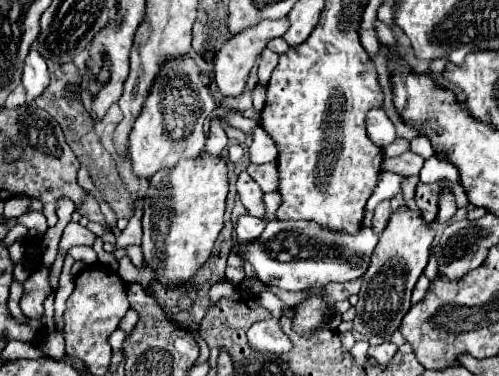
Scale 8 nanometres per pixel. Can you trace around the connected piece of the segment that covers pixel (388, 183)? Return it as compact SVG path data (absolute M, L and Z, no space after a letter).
M382 172L378 176L378 182L374 186L374 192L372 192L372 198L368 199L368 210L374 210L378 206L378 202L382 200L390 200L394 198L394 194L398 194L402 188L400 188L400 182L402 182L404 176L398 176L398 174L390 174L390 172Z

